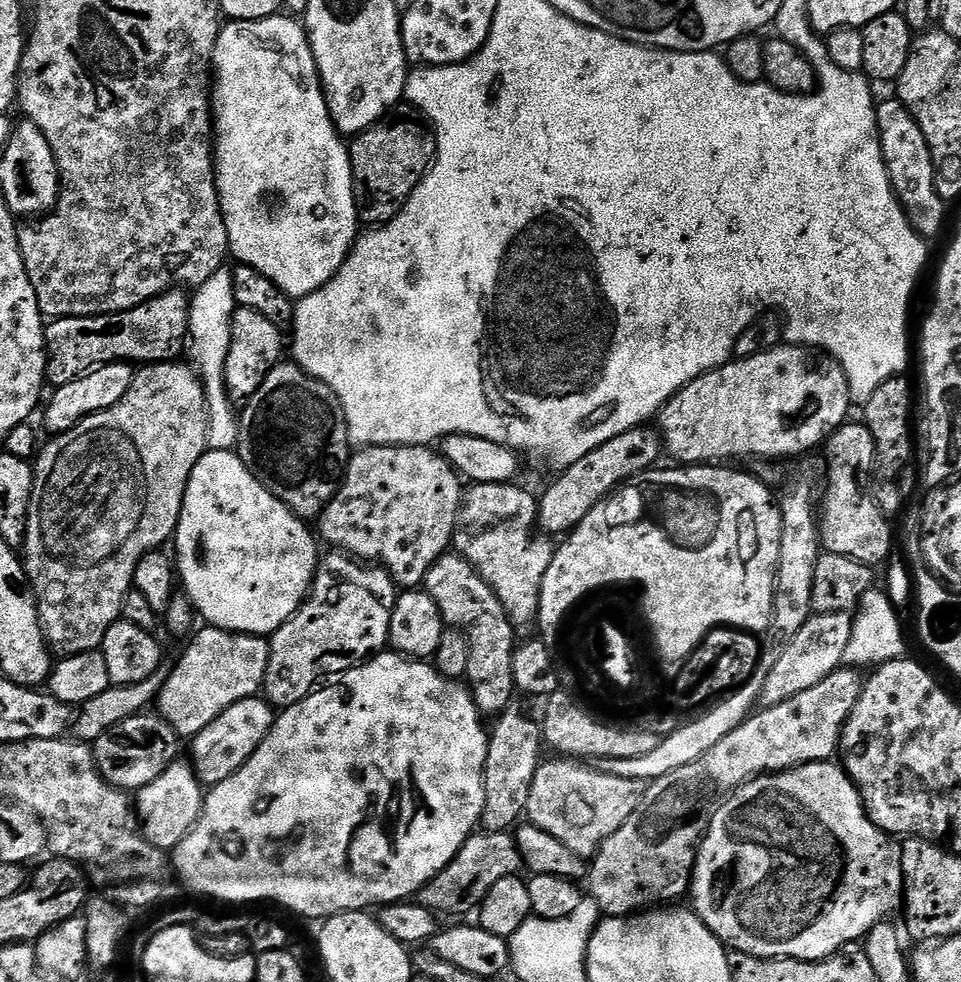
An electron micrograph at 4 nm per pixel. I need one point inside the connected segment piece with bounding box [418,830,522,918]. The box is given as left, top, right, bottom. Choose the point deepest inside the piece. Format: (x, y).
(487, 857)

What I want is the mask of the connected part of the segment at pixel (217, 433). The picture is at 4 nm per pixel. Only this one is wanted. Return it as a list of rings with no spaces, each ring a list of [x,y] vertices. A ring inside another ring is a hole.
[[[227,271],[216,272],[201,288],[195,289],[190,300],[190,322],[186,356],[200,374],[204,392],[208,398],[208,447],[218,452],[227,452],[237,447],[240,439],[240,422],[234,401],[228,395],[224,381],[226,354],[228,353],[228,334],[230,331],[230,276]]]

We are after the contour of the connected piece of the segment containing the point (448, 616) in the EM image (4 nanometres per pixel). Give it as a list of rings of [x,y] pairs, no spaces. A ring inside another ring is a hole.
[[[452,550],[445,552],[434,566],[430,566],[423,587],[438,602],[445,625],[463,629],[472,639],[466,683],[477,708],[484,714],[505,712],[513,703],[512,695],[518,692],[514,676],[518,639],[512,629],[512,620],[504,609],[507,608],[505,601],[465,556]]]

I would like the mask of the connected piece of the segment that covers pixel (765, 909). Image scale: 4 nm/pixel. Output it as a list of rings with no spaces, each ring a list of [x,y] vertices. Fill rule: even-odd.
[[[819,760],[788,768],[785,772],[774,772],[756,777],[743,784],[721,804],[710,822],[704,841],[696,851],[696,866],[692,871],[690,889],[691,911],[714,933],[732,952],[744,952],[749,958],[762,960],[827,960],[835,956],[848,944],[863,941],[872,927],[881,923],[892,911],[901,907],[904,898],[904,871],[902,870],[902,848],[889,833],[879,828],[868,816],[864,797],[860,795],[855,780],[839,763]]]

